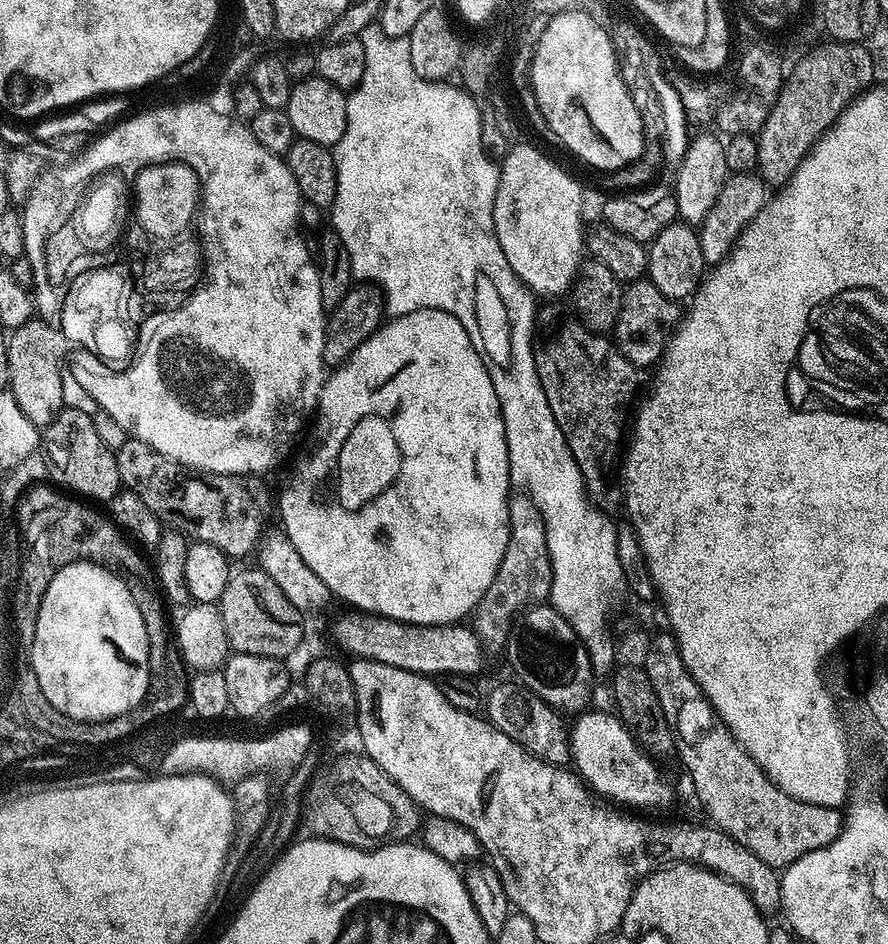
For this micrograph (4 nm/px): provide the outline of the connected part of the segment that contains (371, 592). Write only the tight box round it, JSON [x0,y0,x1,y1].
[278,308,510,624]

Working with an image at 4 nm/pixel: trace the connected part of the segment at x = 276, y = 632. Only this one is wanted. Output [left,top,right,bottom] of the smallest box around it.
[218,567,303,660]

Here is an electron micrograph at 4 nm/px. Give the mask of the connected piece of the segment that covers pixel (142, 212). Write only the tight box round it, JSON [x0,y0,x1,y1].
[132,161,201,238]

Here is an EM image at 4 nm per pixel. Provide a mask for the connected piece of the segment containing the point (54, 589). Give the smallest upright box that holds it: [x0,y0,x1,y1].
[32,560,148,720]

